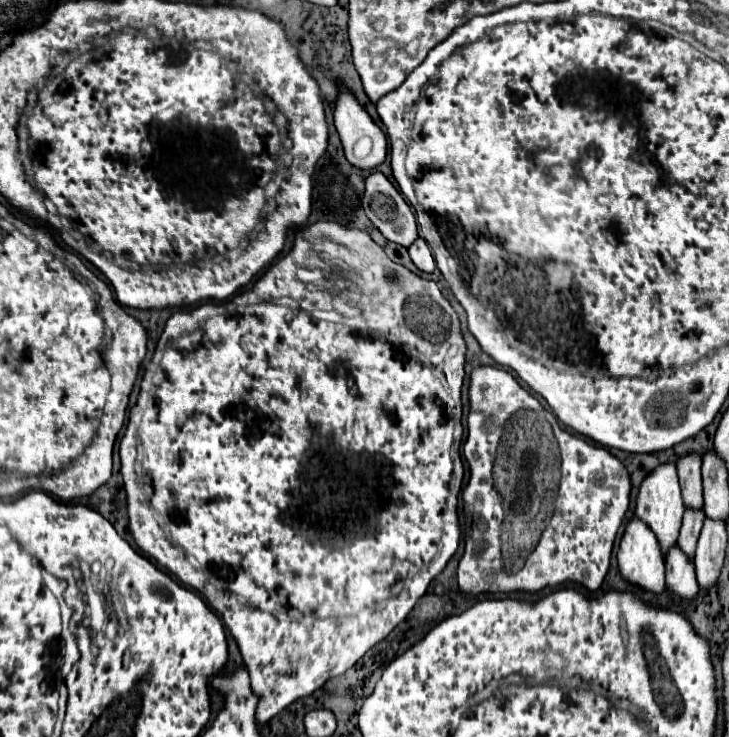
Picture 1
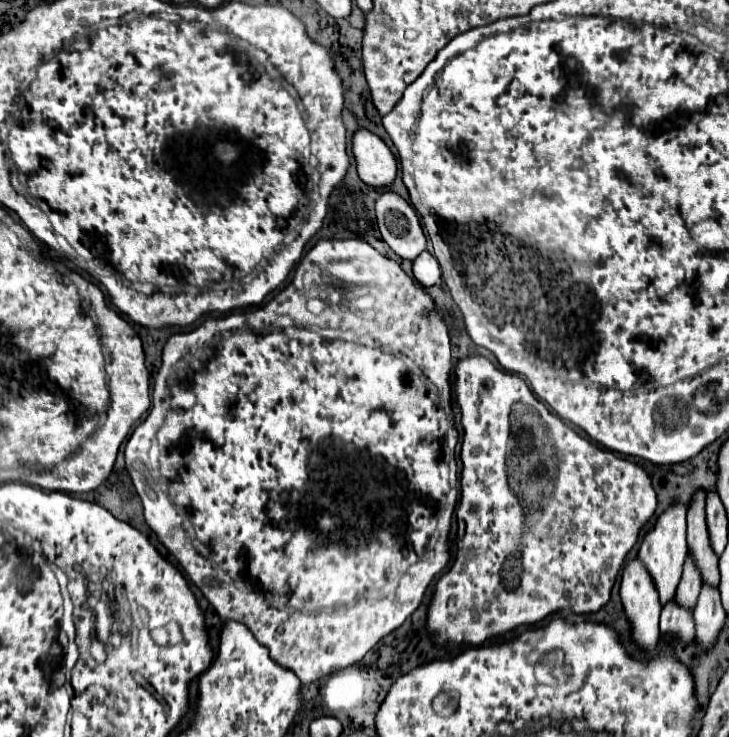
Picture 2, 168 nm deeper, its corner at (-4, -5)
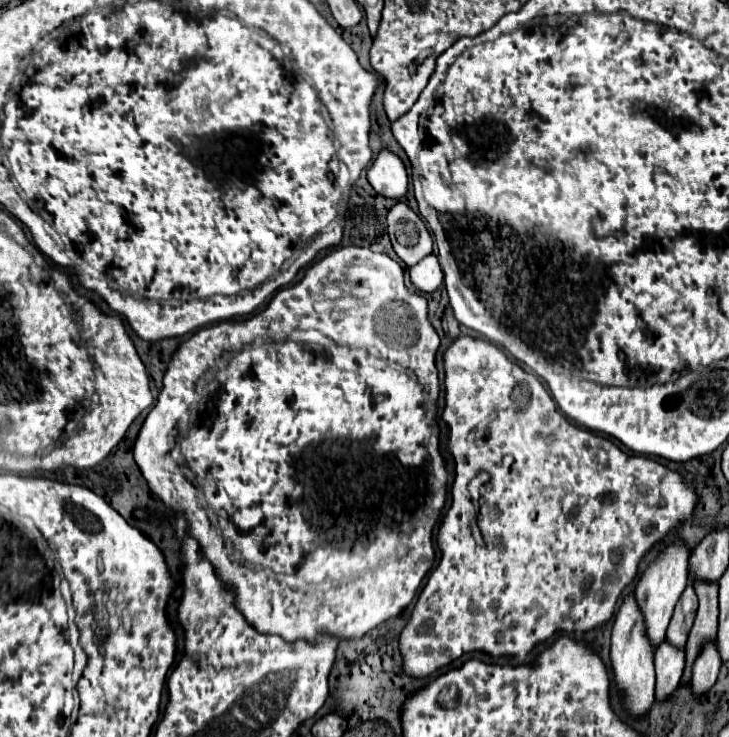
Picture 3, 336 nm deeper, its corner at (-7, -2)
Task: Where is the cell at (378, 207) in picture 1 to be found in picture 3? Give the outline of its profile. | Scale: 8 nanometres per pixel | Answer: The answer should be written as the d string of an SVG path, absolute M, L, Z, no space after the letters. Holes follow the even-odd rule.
M395 203L387 213L387 231L395 253L405 265L415 265L433 249L433 239L421 217L405 203Z

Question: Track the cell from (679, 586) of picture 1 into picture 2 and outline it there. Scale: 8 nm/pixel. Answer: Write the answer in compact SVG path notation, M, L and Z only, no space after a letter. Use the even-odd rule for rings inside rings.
M674 600L662 608L660 634L672 642L688 644L694 640L694 618L692 612L680 608Z

